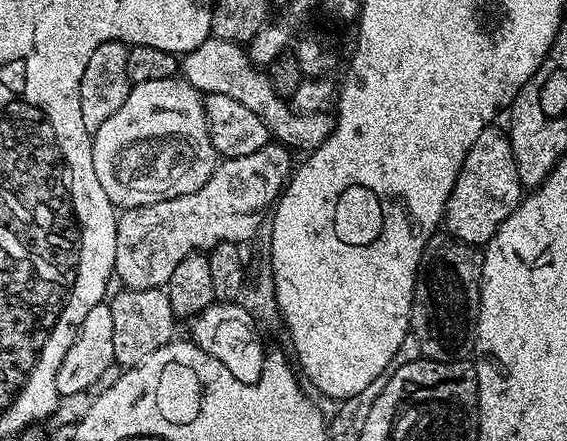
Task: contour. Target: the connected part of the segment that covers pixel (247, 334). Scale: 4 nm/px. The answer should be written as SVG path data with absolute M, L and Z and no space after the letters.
M217 302L207 307L203 313L192 319L193 334L191 340L206 350L231 376L242 380L256 380L261 377L267 346L261 343L261 334L257 331L258 319L252 316L237 302Z

